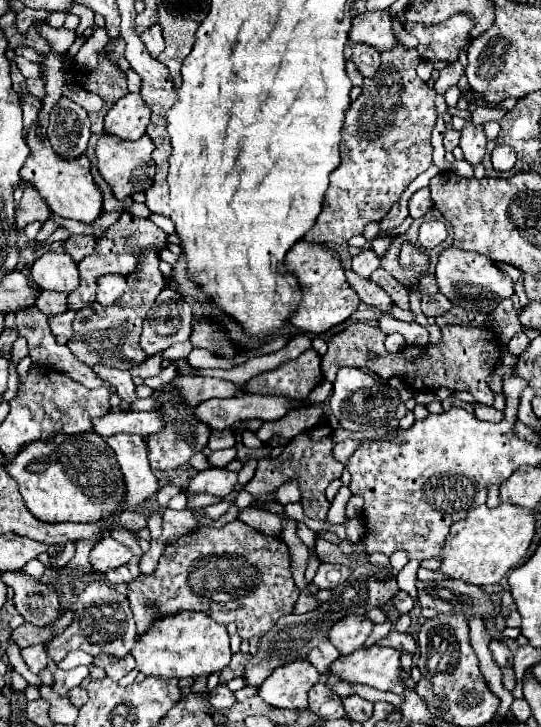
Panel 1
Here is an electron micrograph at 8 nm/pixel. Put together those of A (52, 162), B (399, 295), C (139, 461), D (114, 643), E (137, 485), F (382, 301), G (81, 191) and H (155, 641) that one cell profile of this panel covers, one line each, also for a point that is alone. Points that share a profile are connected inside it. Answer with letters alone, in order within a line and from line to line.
A G
B
C E
D
F
H

